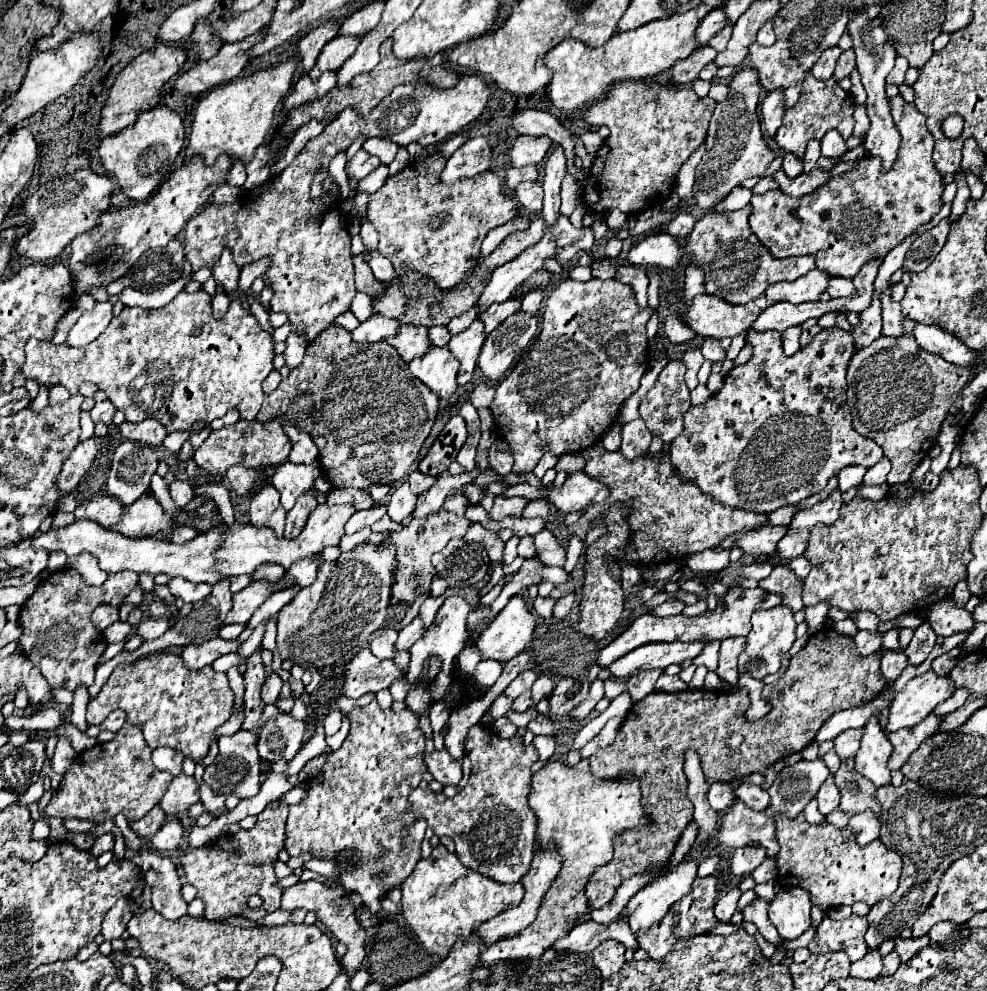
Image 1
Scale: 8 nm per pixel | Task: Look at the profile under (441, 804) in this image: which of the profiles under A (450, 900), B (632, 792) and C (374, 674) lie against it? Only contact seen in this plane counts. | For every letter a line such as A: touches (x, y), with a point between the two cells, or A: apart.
A: touches (482, 873)
B: touches (532, 811)
C: apart

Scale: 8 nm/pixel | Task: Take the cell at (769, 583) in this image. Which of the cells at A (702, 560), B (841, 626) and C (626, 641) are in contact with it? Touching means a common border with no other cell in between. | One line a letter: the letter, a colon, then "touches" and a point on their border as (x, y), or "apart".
A: apart
B: apart
C: touches (772, 592)

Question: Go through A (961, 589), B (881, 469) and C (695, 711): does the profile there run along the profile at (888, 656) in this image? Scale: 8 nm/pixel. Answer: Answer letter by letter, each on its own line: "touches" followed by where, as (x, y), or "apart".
A: apart
B: apart
C: touches (880, 667)

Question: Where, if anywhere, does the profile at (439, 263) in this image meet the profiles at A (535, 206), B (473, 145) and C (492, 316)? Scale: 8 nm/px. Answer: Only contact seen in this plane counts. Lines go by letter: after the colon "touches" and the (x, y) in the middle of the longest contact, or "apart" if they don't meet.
A: touches (516, 202)
B: touches (458, 179)
C: apart

